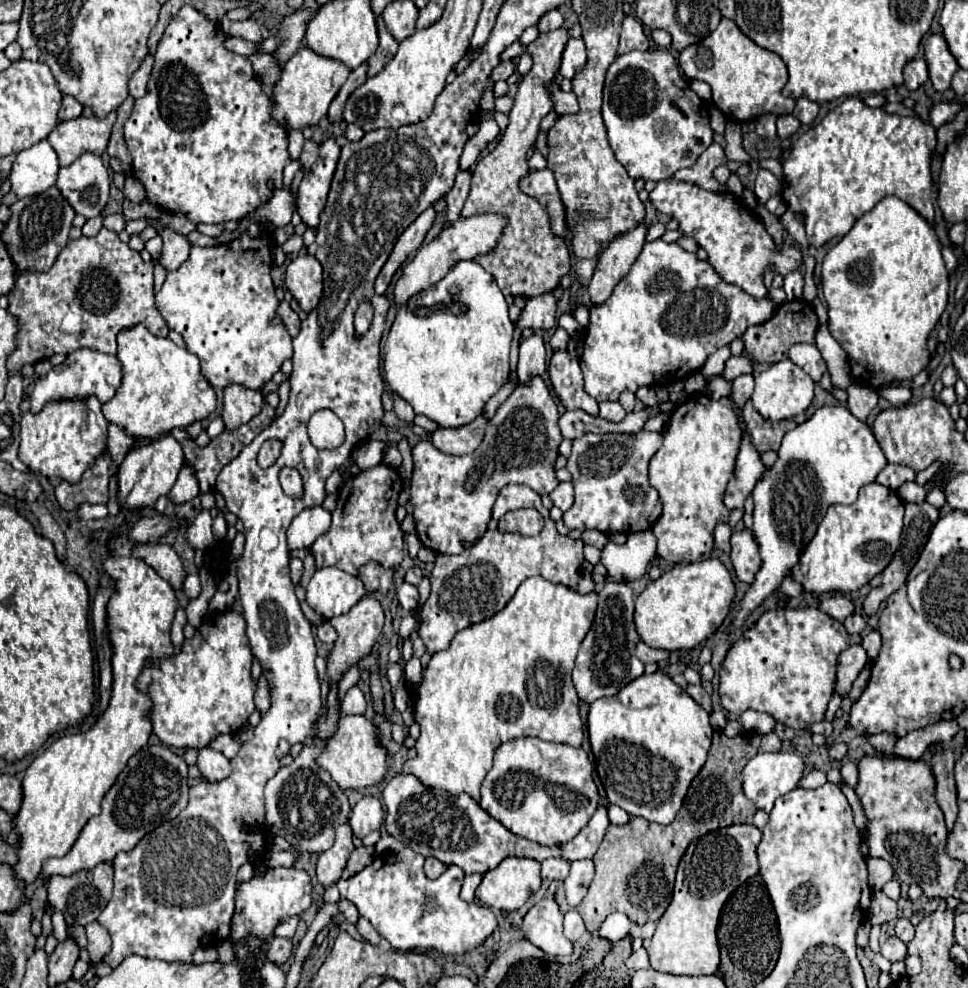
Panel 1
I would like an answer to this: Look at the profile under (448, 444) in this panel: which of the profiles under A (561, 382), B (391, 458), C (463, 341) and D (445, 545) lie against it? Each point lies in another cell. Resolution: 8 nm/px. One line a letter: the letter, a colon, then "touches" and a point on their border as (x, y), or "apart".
A: apart
B: apart
C: touches (460, 425)
D: touches (463, 454)

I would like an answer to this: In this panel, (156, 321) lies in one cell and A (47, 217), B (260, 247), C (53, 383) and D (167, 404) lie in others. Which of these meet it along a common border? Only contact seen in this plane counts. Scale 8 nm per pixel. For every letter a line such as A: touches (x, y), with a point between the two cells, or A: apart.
A: touches (47, 268)
B: touches (159, 313)
C: touches (91, 349)
D: touches (136, 325)

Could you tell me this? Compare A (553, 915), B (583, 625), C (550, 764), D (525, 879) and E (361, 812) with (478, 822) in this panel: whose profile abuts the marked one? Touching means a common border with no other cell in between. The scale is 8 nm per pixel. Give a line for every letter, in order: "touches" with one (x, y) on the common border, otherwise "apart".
A: apart
B: touches (439, 788)
C: touches (530, 839)
D: touches (514, 856)
E: touches (384, 810)

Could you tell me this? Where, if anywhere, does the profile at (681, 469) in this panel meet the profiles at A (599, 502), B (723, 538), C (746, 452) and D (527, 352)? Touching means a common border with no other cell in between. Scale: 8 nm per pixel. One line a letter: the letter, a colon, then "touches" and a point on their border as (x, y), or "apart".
A: touches (653, 486)
B: touches (713, 533)
C: touches (732, 474)
D: apart

